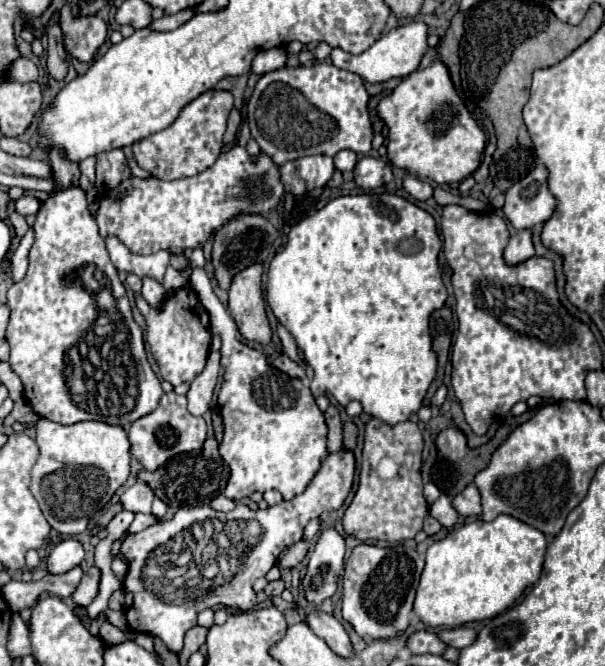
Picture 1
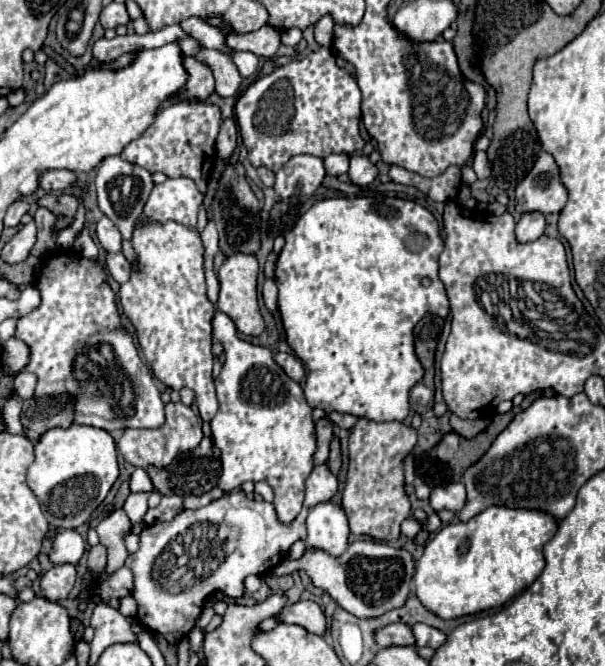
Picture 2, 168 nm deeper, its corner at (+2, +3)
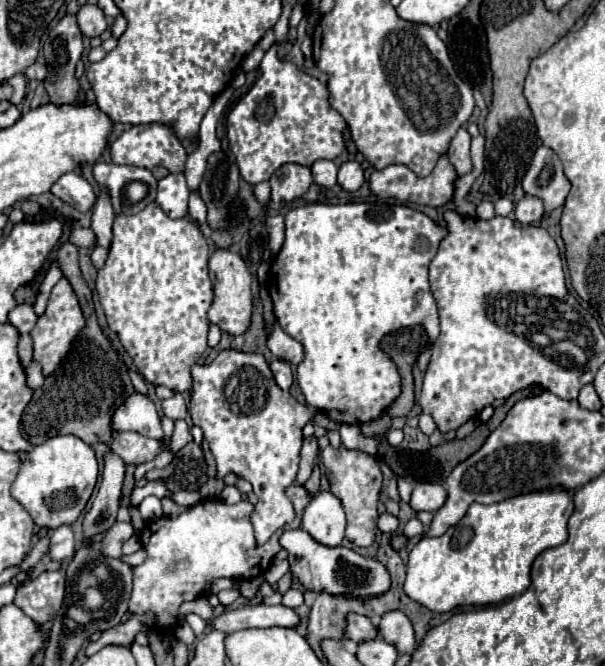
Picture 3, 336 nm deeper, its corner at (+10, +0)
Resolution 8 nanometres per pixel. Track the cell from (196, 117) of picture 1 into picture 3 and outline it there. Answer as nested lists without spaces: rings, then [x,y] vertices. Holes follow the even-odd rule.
[[[138,124],[124,130],[110,146],[110,156],[114,164],[128,164],[128,166],[142,166],[142,168],[156,168],[164,166],[168,172],[184,172],[186,168],[186,148],[180,136],[174,132],[170,124]]]

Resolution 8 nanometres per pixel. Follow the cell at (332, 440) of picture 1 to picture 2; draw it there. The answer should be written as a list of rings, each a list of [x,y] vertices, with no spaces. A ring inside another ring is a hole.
[[[328,417],[320,419],[316,423],[316,453],[314,453],[314,465],[322,465],[328,459],[328,449],[332,441],[332,423]]]

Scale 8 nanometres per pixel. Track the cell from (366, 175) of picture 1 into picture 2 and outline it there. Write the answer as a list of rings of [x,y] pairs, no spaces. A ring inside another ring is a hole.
[[[352,155],[348,175],[354,185],[362,187],[362,185],[370,185],[374,181],[374,177],[378,175],[378,169],[366,155]]]

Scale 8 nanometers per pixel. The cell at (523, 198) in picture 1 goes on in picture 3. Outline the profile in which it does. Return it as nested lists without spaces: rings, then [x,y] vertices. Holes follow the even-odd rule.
[[[540,146],[534,152],[530,168],[522,180],[522,190],[528,196],[540,198],[546,212],[564,204],[566,194],[570,192],[570,182],[562,172],[560,158],[548,146]]]

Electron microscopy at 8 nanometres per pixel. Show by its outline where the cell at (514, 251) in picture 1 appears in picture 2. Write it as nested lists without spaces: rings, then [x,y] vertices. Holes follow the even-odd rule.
[[[524,213],[516,225],[516,237],[520,243],[536,241],[546,227],[546,217],[542,213]]]

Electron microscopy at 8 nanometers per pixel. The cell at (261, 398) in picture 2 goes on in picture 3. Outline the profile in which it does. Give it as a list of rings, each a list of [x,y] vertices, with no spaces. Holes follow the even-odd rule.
[[[222,350],[212,364],[194,366],[194,388],[192,388],[192,404],[190,416],[194,424],[198,424],[204,432],[204,438],[210,446],[210,452],[216,458],[216,478],[224,478],[226,474],[236,474],[238,478],[248,480],[254,486],[254,494],[258,496],[258,504],[251,514],[251,522],[256,530],[258,544],[264,544],[276,530],[294,520],[294,506],[286,496],[286,488],[296,482],[298,460],[302,448],[302,428],[310,420],[310,408],[306,404],[296,402],[288,392],[278,388],[272,370],[262,354],[238,352],[238,350]]]

